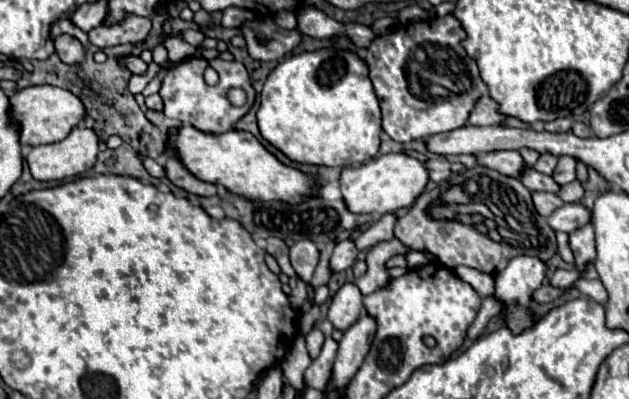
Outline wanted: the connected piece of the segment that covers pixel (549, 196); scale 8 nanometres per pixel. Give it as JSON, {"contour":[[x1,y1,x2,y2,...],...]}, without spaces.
{"contour":[[533,191,533,203,535,203,535,209,539,211,541,217,547,217,551,215,557,207,563,205,563,201,555,195,555,193,541,193,541,191]]}

